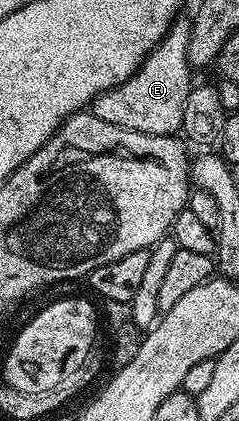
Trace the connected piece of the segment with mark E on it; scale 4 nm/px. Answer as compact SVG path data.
M179 17L171 23L166 35L154 46L154 51L128 77L128 81L121 83L119 87L114 87L98 96L92 104L92 113L100 117L100 121L108 121L108 125L120 125L120 129L132 129L136 133L145 135L173 135L181 132L182 122L184 121L184 104L188 101L188 93L192 86L190 74L192 68L188 57L188 41L190 40L191 20L185 17Z

